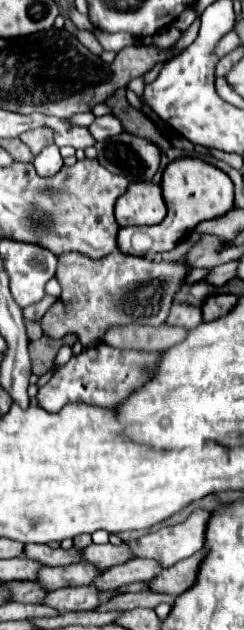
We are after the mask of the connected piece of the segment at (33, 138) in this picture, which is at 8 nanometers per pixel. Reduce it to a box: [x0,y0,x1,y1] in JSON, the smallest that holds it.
[20,127,54,155]

